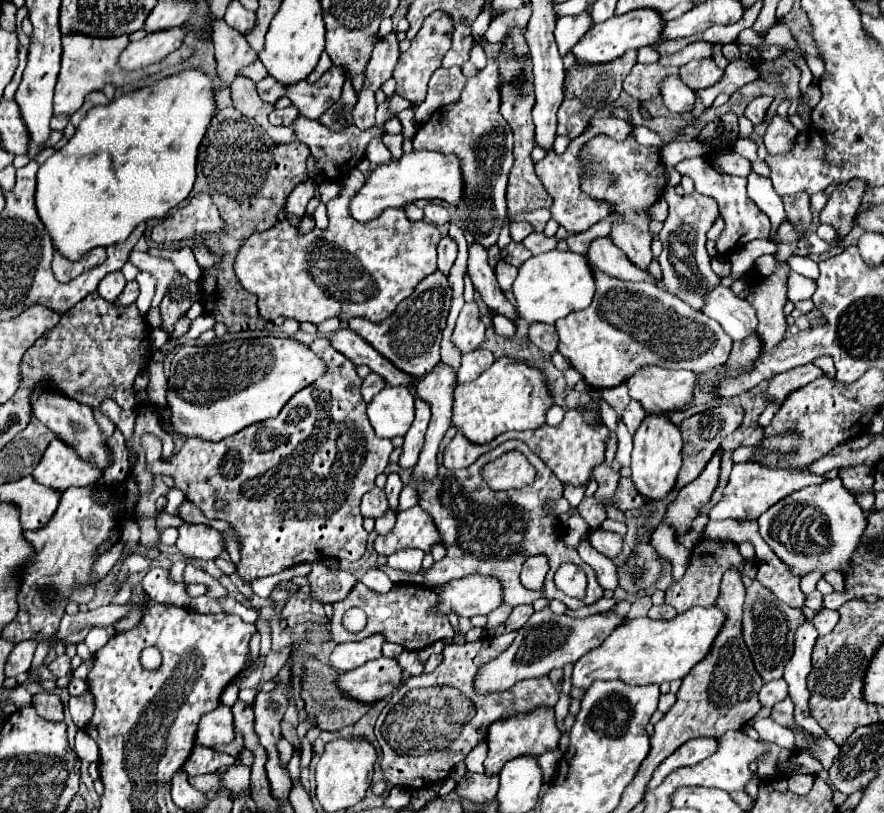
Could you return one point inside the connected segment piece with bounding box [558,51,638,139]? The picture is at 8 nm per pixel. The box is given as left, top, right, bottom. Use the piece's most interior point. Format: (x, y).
(589, 88)

